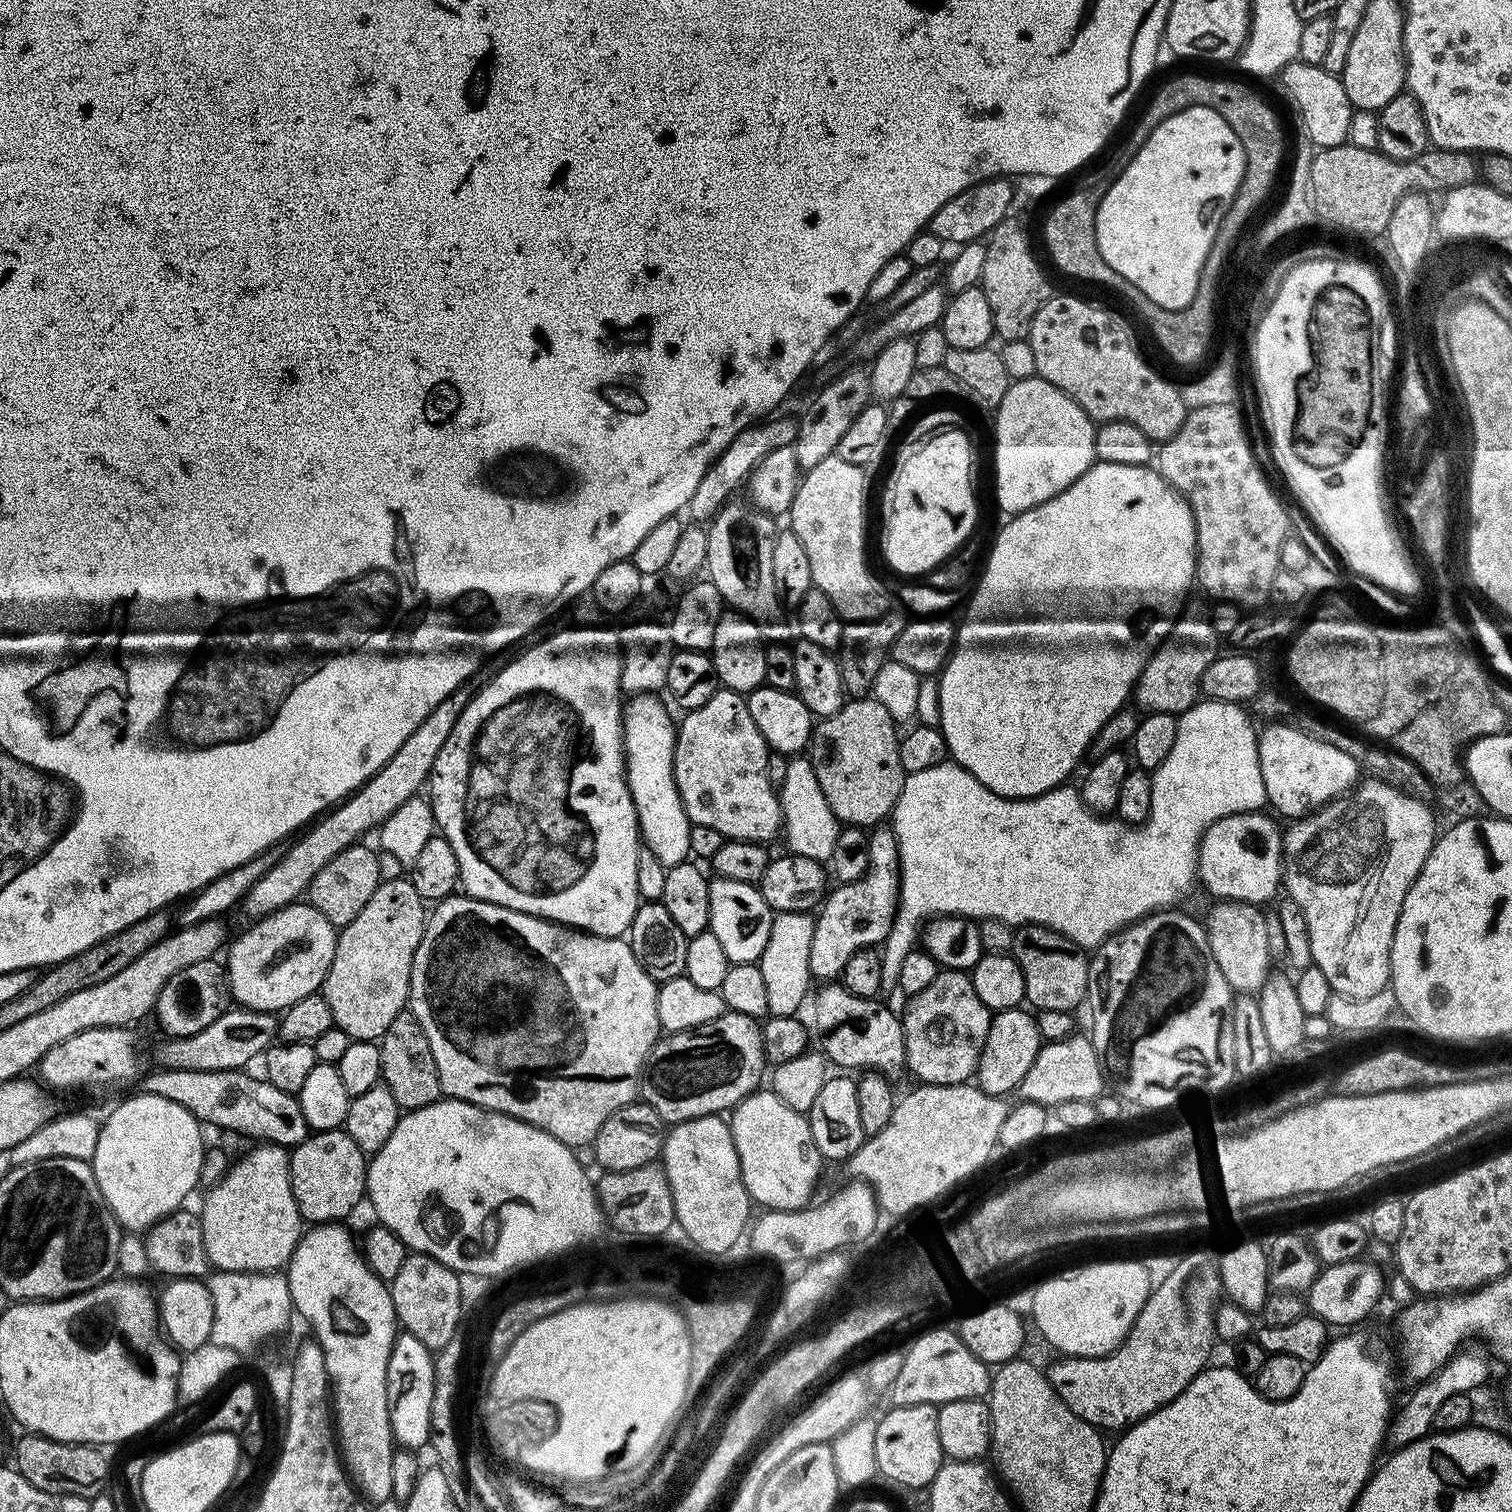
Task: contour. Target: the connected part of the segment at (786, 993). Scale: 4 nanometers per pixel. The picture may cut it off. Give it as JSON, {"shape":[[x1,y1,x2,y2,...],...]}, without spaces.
{"shape":[[776,912,772,917,770,942,766,942,766,950,762,950,762,958,758,963,762,970,762,979,766,982,768,1011,773,1016,797,1015,808,996,808,984,813,983,810,974,810,942,814,939,815,925,815,919,806,912]]}

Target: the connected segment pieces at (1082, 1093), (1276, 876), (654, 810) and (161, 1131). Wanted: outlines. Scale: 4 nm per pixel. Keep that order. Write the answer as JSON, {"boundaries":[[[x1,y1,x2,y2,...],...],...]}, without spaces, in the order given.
{"boundaries":[[[1073,1034,1065,1040,1054,1040,1041,1047,1038,1058,1034,1058,1034,1066,1030,1066,1026,1078,1022,1078,1018,1096,1029,1104,1055,1106,1075,1100,1093,1101,1105,1088,1106,1078,1091,1039,1087,1035]],[[1257,810,1254,812,1239,812,1238,814,1230,814,1226,818,1222,818,1218,822,1211,824,1204,831,1204,836,1200,839,1200,851,1198,853,1198,880,1201,885,1205,884,1208,887,1208,892,1217,901,1221,900,1237,900,1243,904,1254,904,1257,906,1265,906,1276,896,1276,891,1281,891,1282,881,1284,878,1284,838,1282,828,1279,828,1270,817,1267,816,1267,811]],[[636,694,627,701,622,712,624,726,624,771,628,789,636,807,636,822,640,826,643,843,666,866,682,864,690,856,690,821,682,806,682,798,678,794,678,786,674,782,674,750,676,749,677,725,672,724,672,716,668,713,669,705,660,701,656,694]],[[151,1094,139,1095,140,1096,132,1096,129,1100,122,1101,105,1120,103,1118,102,1123,100,1124,97,1146,94,1149,94,1156,90,1161,92,1173,98,1182,98,1190,102,1190,104,1201,108,1203,108,1211,113,1212,116,1215,116,1220,120,1224,121,1229,128,1231,129,1228,130,1231,137,1232,137,1234,143,1233,145,1230,151,1228,152,1225,157,1224,162,1217,177,1211,177,1209,183,1205,180,1203,191,1194,192,1187,197,1187,197,1185,200,1184,200,1171,202,1170,202,1162,204,1161,204,1154,206,1151,204,1136,200,1133,200,1131,202,1131,202,1125,195,1116,191,1116,185,1108,178,1106,178,1102,170,1102,166,1098,153,1096]]]}

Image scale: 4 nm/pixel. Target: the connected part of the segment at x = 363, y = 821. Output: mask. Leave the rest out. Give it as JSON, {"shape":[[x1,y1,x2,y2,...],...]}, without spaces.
{"shape":[[457,690,438,702,438,706,434,706,434,710,420,723,418,730,414,730,414,734,410,734,410,738,402,742,398,754,394,754,394,758,390,758,390,762,386,762,382,770,373,774,371,780,367,780,343,802,323,813,303,835,296,838,301,840,293,839,287,845,289,848,283,849,280,861,265,876,258,878,258,882,254,882,254,886,245,894,242,901,245,914,252,916,251,918,269,916,271,912,282,910,287,904,297,903,307,893,314,874,318,874,318,870,322,870,322,866,326,866,330,858,342,854,342,850,346,850,351,844,361,843,367,832,375,833,386,822,386,818,390,818,390,814,394,814,398,806,402,806,402,802,417,795,421,791,420,787,429,783,434,758,438,750,442,750,442,742,446,742,446,738,450,736,458,714,467,706,468,698,467,691]]}

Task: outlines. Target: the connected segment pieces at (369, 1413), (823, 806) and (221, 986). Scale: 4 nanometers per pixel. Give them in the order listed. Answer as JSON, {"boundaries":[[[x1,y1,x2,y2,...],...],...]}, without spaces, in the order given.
{"boundaries":[[[337,1222,334,1224,318,1224,309,1227,307,1231,301,1235,298,1246,294,1250,291,1260,286,1265,286,1277,289,1284,289,1292,292,1295,292,1307,297,1313,304,1315,306,1319,312,1323,314,1339,324,1351,324,1361,326,1362,326,1370,328,1371,328,1382,330,1385,330,1400,334,1405,334,1432,338,1437,338,1451,342,1457,342,1463,355,1487,358,1489,361,1497,365,1501,371,1502,373,1505,389,1503,392,1497,392,1482,391,1482,391,1462,394,1453,394,1441,392,1439,392,1427,390,1426,390,1414,388,1413,388,1399,386,1398,386,1370,390,1362,390,1350,394,1346,398,1335,398,1327,396,1328,396,1304,392,1301,392,1296,388,1293,389,1285,376,1276,368,1268,368,1263,364,1261,364,1253,352,1241,350,1233,344,1229,343,1223]],[[806,756,791,757,786,768,783,782,778,785,780,808,783,811,784,823,782,830,791,855,804,858,814,858,825,863,831,861,835,843,842,827,829,802,818,785,817,775,814,774,811,759]],[[213,958,206,962,194,962,194,966,186,966,166,986,162,986,162,994,158,994,158,1002,154,1009,154,1020,168,1031,172,1038,193,1036,210,1022,214,1022,220,1015,227,1012,230,1007,230,981,223,963]]]}

